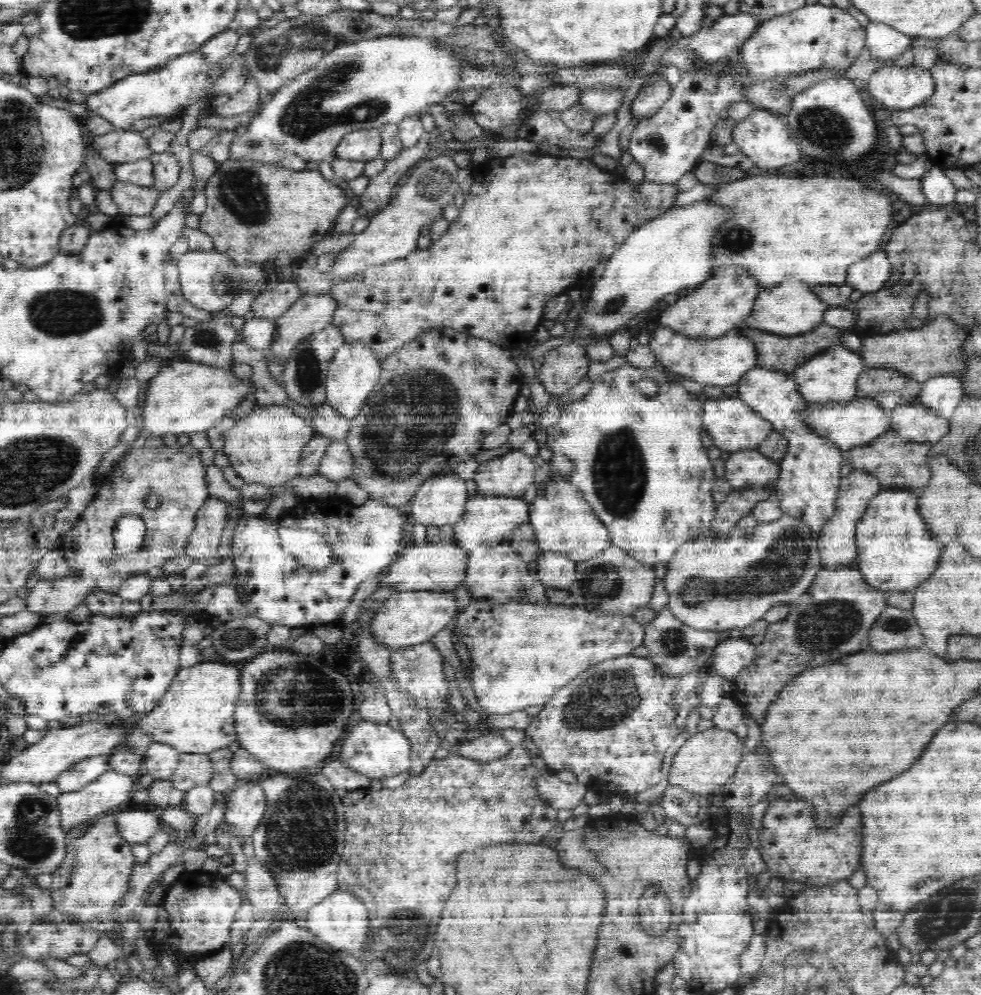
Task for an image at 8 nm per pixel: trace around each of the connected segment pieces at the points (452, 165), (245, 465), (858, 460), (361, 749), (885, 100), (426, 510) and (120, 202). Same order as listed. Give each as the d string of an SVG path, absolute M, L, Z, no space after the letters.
M442 152L432 160L420 164L412 170L408 180L398 188L387 204L377 209L376 214L369 219L369 224L357 234L355 243L339 253L333 264L337 277L337 285L352 280L354 272L361 277L360 272L368 266L386 264L390 260L398 260L416 252L420 228L430 226L444 216L444 208L454 204L454 196L460 190L458 183L458 170L456 162L452 160L451 152Z
M255 406L224 435L223 451L236 474L245 482L261 482L275 488L298 477L302 451L315 434L314 428L303 417L299 407Z
M892 430L888 434L882 435L870 446L843 451L843 455L853 468L864 468L868 472L874 473L881 480L883 487L905 487L914 490L914 488L928 486L928 482L932 478L933 472L930 472L932 468L929 465L933 459L930 455L932 447L932 442L922 443Z
M362 718L356 724L351 722L340 742L339 760L350 770L370 780L390 778L410 768L411 742L399 727L392 728L388 723Z
M886 66L876 69L864 82L868 98L885 110L908 110L930 98L934 90L930 71L918 67Z
M449 475L426 479L408 508L414 523L440 527L458 522L469 500L464 481Z
M116 180L111 186L114 202L119 206L119 213L124 215L148 215L161 192L154 186L140 186L135 182Z

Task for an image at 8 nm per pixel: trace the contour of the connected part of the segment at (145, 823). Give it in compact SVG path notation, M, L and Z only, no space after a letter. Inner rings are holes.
M132 803L118 810L117 825L124 841L128 841L132 846L146 845L158 832L170 831L161 820L158 809Z

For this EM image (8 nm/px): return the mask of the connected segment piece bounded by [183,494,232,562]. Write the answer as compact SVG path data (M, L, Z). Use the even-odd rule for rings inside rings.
M209 494L197 512L196 526L183 554L189 555L194 560L213 561L218 553L222 532L228 524L230 510L232 507L226 502L226 498Z

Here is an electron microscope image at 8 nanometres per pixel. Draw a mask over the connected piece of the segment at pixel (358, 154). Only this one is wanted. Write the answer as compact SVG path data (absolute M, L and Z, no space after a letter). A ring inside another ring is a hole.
M379 127L358 128L340 138L331 159L370 161L381 153Z

